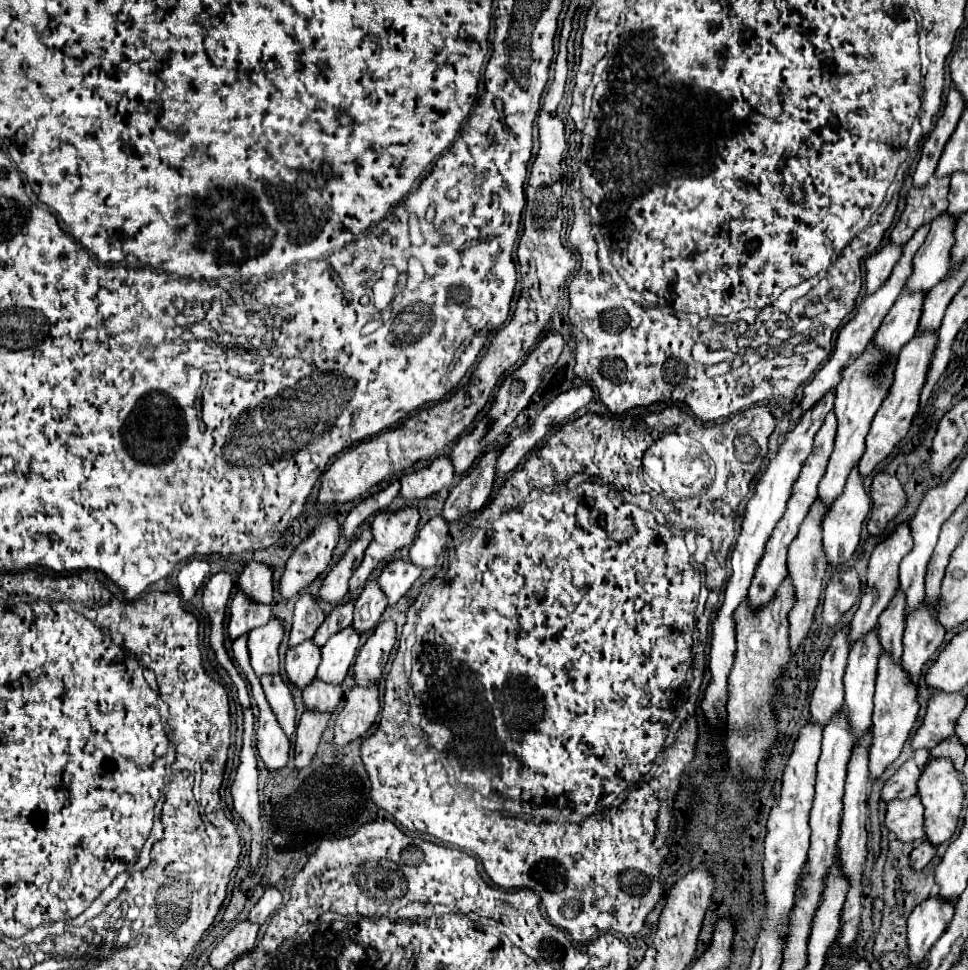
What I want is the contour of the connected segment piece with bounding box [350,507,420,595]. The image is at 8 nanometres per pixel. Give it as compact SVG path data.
M414 507L400 509L400 511L382 511L380 515L376 515L376 519L372 519L372 523L370 523L372 541L364 553L364 561L360 563L360 567L354 571L354 575L350 579L350 595L358 595L364 587L364 583L368 581L368 577L372 575L372 571L382 567L386 561L390 561L396 555L396 551L412 545L416 533L418 533L418 521L420 521L420 513Z

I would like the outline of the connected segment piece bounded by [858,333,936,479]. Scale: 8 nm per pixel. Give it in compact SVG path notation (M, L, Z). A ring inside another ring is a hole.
M916 333L914 339L908 345L904 345L904 349L900 351L900 357L898 357L898 363L894 369L894 381L892 381L888 395L882 401L878 413L872 419L870 433L866 435L866 453L858 463L858 471L860 471L862 479L866 479L894 451L894 447L906 437L912 417L918 413L918 399L920 399L920 391L922 391L922 385L926 379L926 371L928 371L928 363L932 359L934 347L936 347L936 333Z

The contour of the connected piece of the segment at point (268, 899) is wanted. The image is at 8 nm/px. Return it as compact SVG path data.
M266 889L262 899L250 909L248 921L256 925L264 925L272 915L282 907L282 893L278 889Z

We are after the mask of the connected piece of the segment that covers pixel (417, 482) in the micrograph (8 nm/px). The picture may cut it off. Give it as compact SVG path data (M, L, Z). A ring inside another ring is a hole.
M448 457L434 459L428 467L408 473L400 479L400 497L408 503L414 505L422 499L428 499L442 491L444 487L454 483L454 467Z

